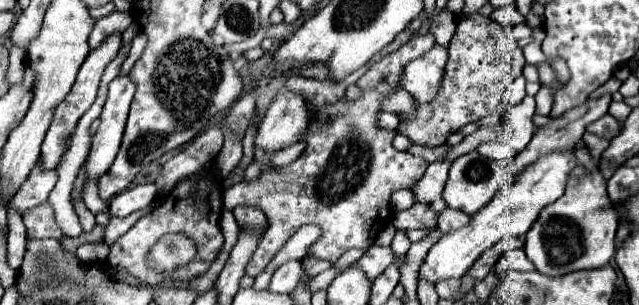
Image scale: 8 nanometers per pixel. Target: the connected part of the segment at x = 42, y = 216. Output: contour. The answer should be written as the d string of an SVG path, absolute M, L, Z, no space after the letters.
M48 203L38 205L36 209L32 209L32 213L24 213L24 225L26 225L26 235L30 239L60 239L62 233L54 223L52 217L52 207Z

